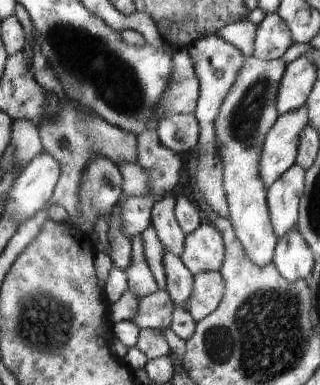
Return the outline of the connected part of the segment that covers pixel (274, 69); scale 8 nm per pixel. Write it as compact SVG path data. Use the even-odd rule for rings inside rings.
M256 55L247 57L215 121L216 139L223 161L223 189L229 206L229 221L247 257L258 266L266 266L273 261L277 245L259 161L264 138L280 116L277 93L287 65L282 58L263 60Z

